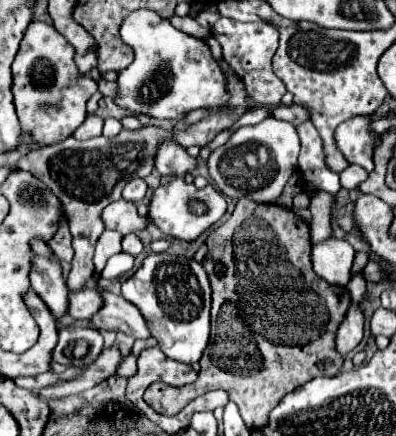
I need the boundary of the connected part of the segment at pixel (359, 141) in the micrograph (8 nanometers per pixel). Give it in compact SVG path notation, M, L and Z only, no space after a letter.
M354 116L336 130L336 144L350 164L358 164L364 170L372 170L374 146L380 142L380 134L370 128L372 116Z

